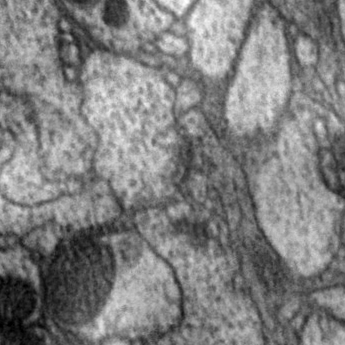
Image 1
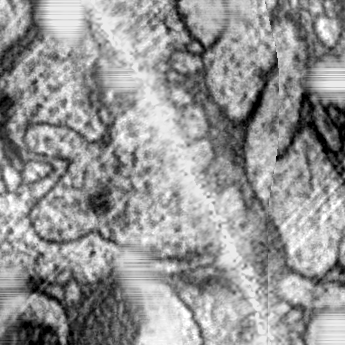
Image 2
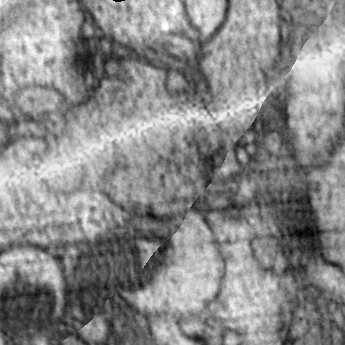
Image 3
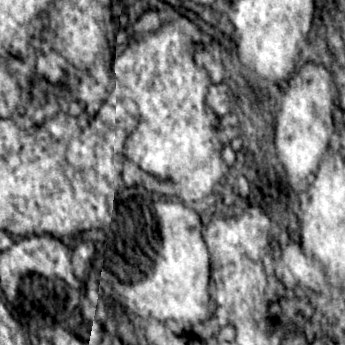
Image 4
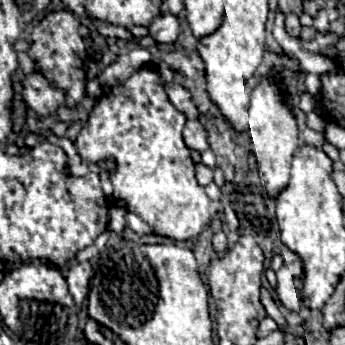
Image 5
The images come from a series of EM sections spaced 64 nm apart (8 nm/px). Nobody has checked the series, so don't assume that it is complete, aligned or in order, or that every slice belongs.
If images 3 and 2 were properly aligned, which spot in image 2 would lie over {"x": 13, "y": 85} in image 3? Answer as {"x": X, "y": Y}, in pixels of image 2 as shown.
{"x": 27, "y": 125}

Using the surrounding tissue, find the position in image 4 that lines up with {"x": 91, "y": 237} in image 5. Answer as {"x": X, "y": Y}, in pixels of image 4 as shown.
{"x": 99, "y": 218}

